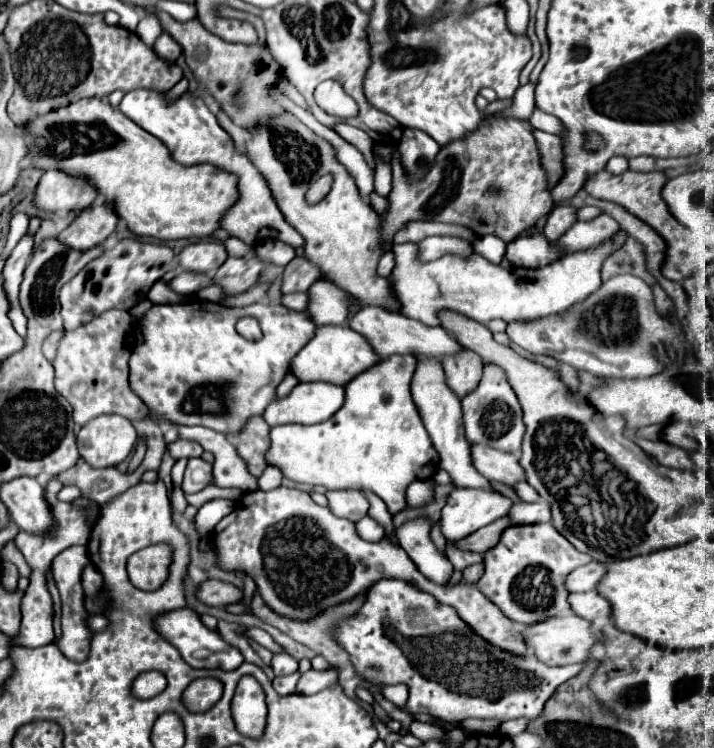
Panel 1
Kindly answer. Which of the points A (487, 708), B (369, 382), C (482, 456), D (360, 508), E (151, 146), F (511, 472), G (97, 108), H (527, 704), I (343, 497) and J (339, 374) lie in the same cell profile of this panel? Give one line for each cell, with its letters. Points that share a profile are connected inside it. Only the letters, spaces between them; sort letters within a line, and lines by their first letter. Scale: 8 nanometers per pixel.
A H
B
C F
D I
E G
J

